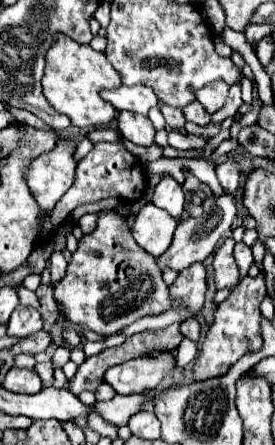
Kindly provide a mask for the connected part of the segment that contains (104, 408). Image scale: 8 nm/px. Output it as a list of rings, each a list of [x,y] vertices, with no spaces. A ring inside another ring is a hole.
[[[146,391],[144,395],[116,395],[110,401],[96,403],[96,411],[116,427],[122,427],[128,423],[128,419],[142,409],[144,399],[154,399],[154,391]]]

